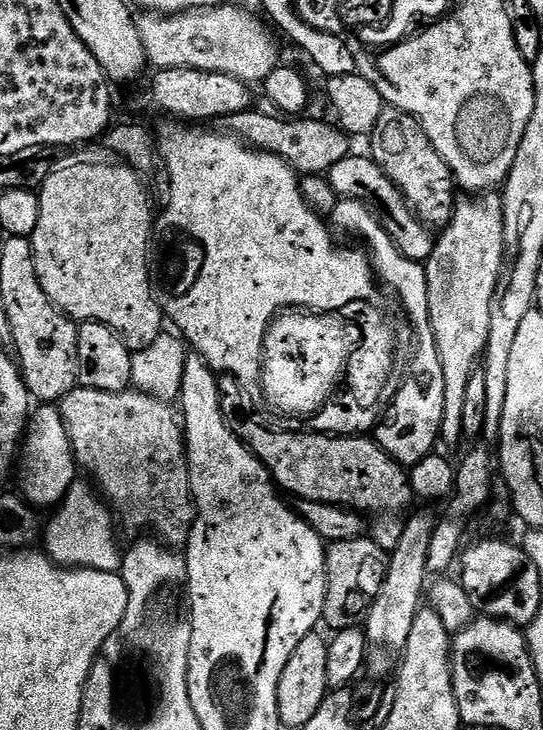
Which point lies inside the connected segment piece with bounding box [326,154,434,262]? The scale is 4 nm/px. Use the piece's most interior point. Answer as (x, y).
(359, 177)

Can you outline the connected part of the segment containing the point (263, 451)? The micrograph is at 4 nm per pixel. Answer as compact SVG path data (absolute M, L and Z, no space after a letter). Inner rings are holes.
M219 377L220 410L226 426L264 463L273 481L292 498L339 504L357 513L400 512L414 500L408 473L379 443L364 440L363 435L338 436L305 430L281 432L263 424L255 416L253 405L234 377Z

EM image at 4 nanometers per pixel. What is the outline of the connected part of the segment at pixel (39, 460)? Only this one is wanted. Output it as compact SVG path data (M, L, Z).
M40 406L37 409L37 412L35 409L31 413L22 437L22 447L18 452L21 488L19 491L29 505L35 506L37 509L48 507L51 509L53 506L59 505L70 490L70 486L77 483L78 469L72 454L72 443L60 417L59 407Z

